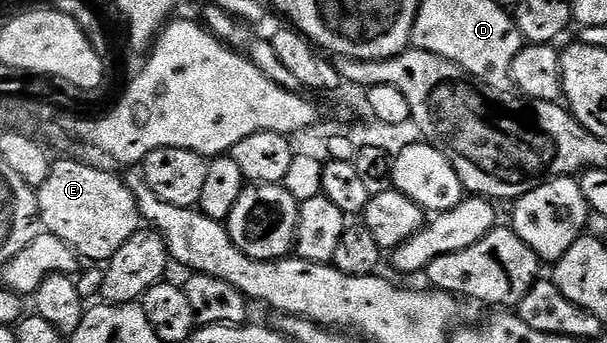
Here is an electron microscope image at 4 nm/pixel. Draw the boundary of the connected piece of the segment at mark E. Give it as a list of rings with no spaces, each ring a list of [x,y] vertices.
[[[67,158],[64,162],[52,161],[51,171],[37,188],[39,200],[39,221],[48,234],[57,236],[73,248],[80,259],[91,264],[107,264],[115,253],[131,236],[141,229],[139,205],[128,188],[126,181],[107,170],[98,170],[95,166],[86,166],[83,162],[74,162]]]

